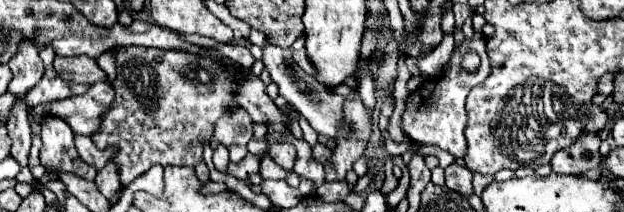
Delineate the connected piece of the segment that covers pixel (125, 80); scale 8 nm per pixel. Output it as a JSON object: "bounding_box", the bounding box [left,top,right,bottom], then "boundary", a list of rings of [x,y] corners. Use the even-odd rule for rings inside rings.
{"bounding_box":[91,47,237,185],"boundary":[[[121,47],[115,51],[117,79],[113,81],[115,101],[107,117],[103,117],[101,131],[91,135],[97,149],[105,149],[107,145],[117,145],[121,151],[113,159],[119,165],[121,183],[129,185],[135,177],[149,171],[153,165],[187,165],[195,167],[203,161],[203,139],[213,137],[215,119],[227,111],[227,107],[235,103],[235,87],[237,75],[233,69],[225,69],[217,59],[205,55],[183,55],[183,51],[155,51],[147,47]]]}

